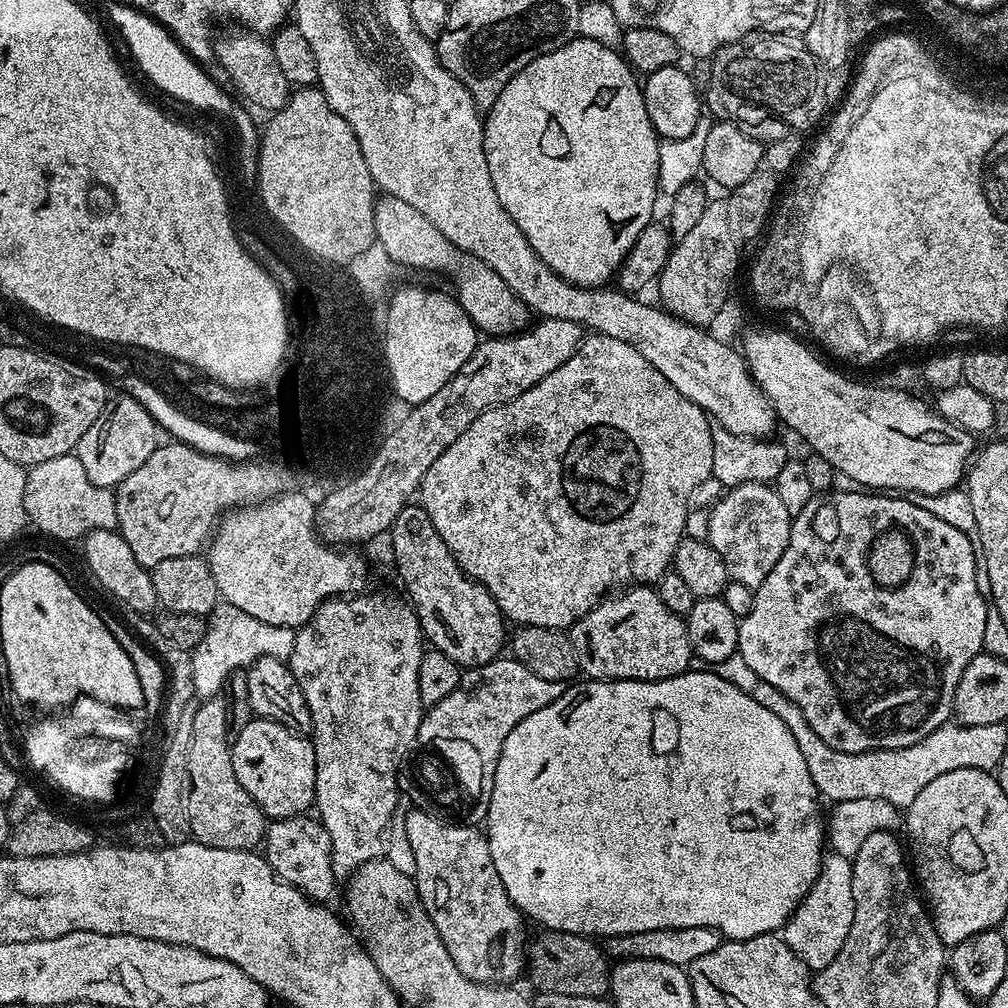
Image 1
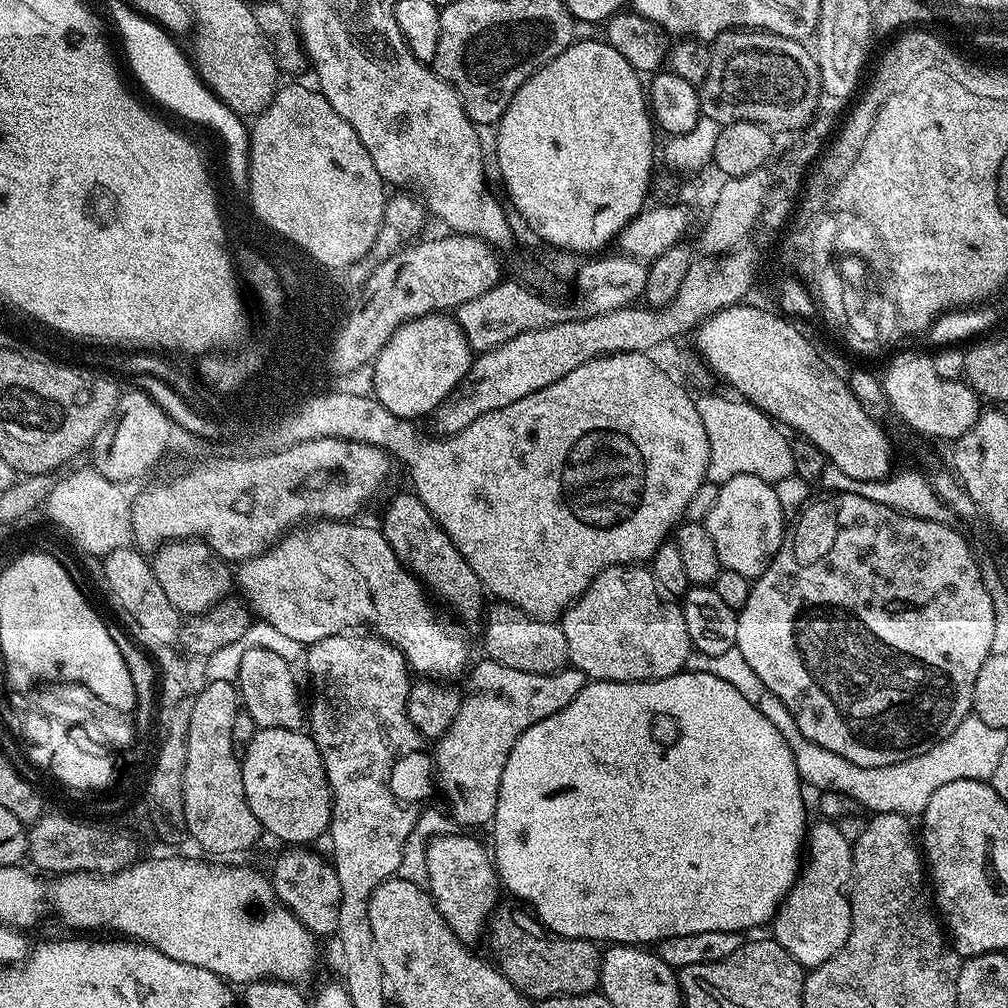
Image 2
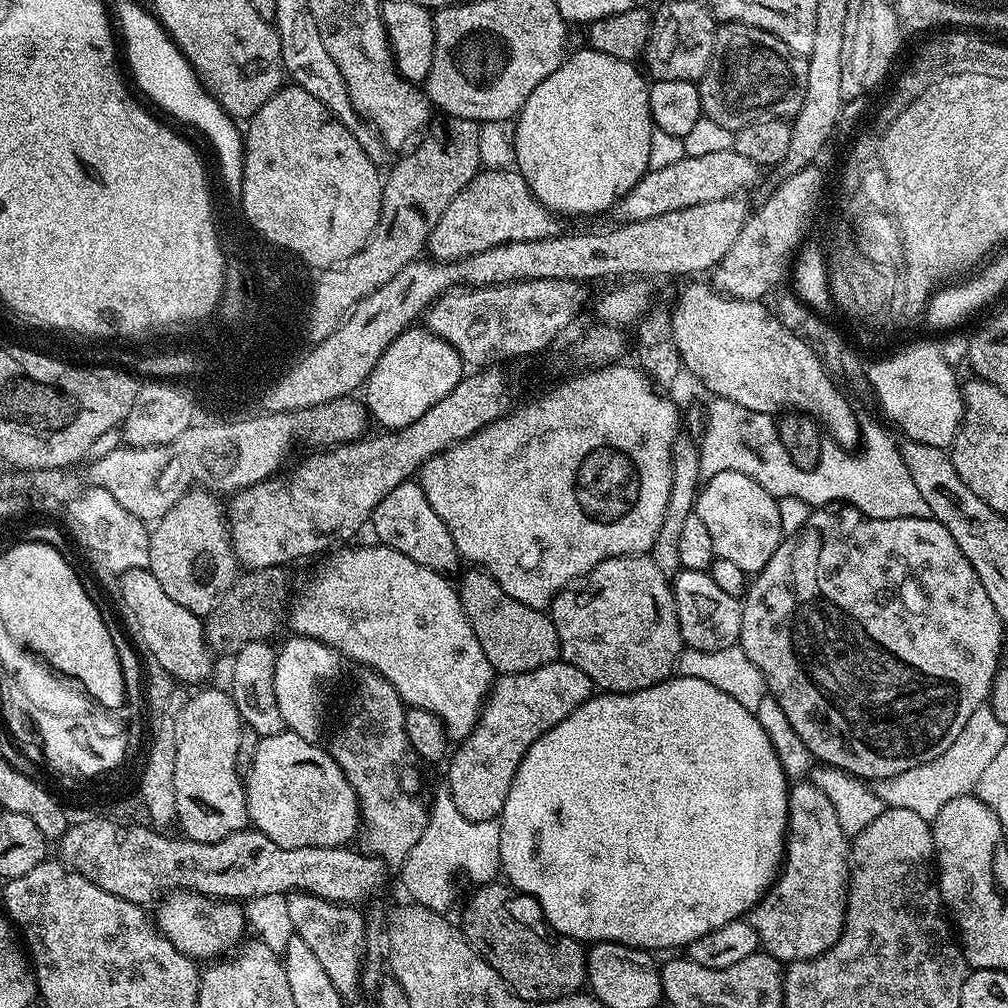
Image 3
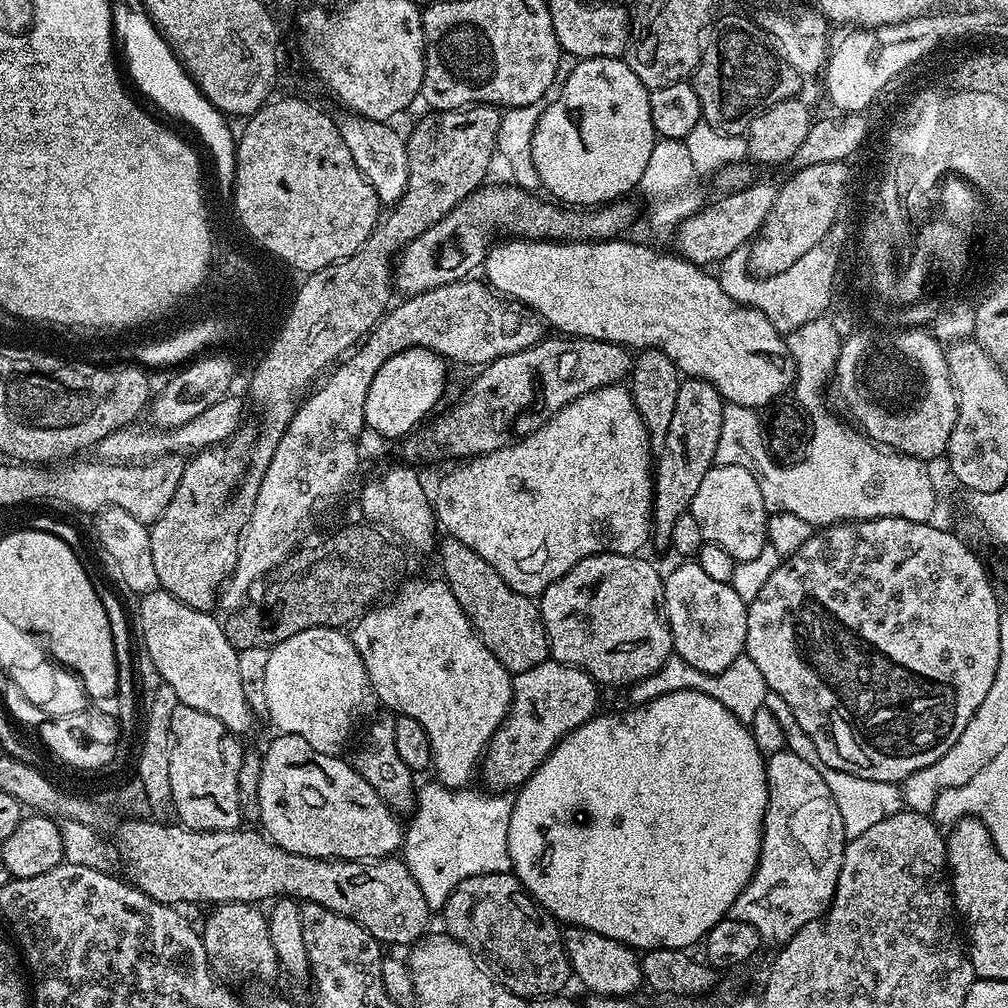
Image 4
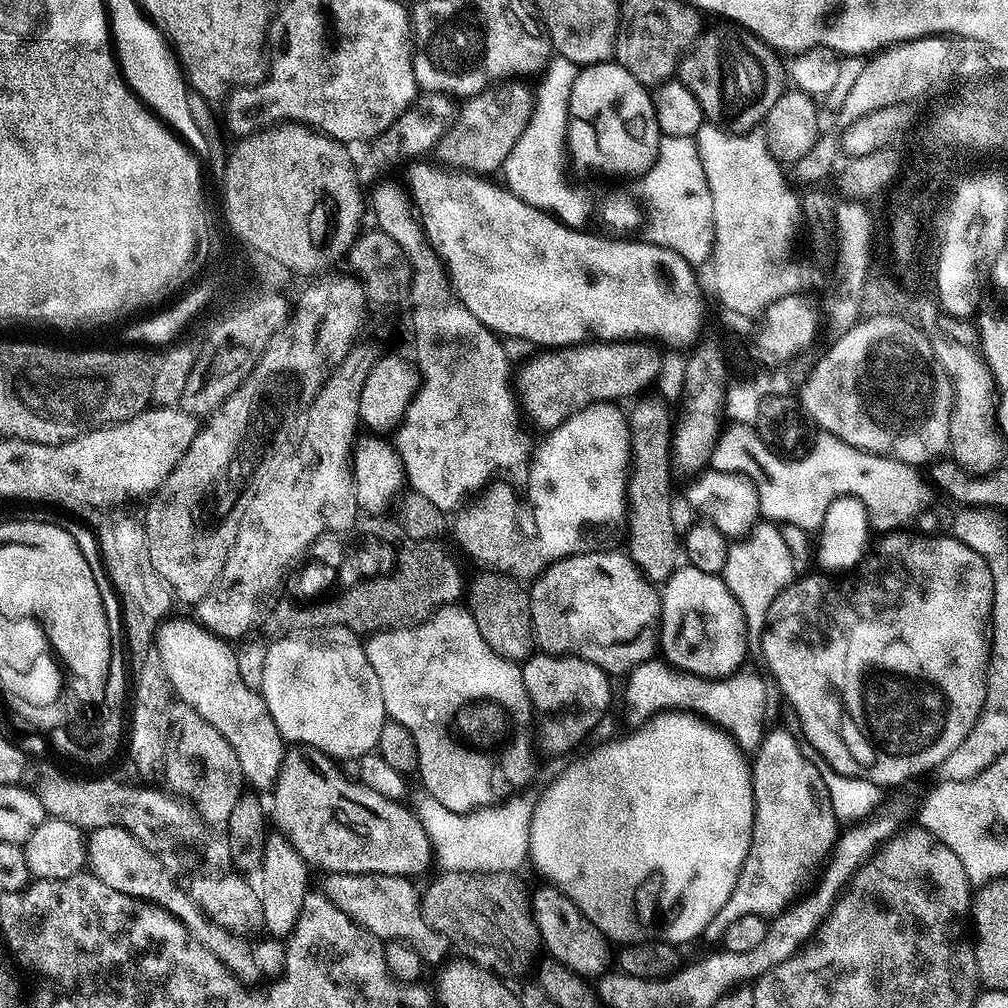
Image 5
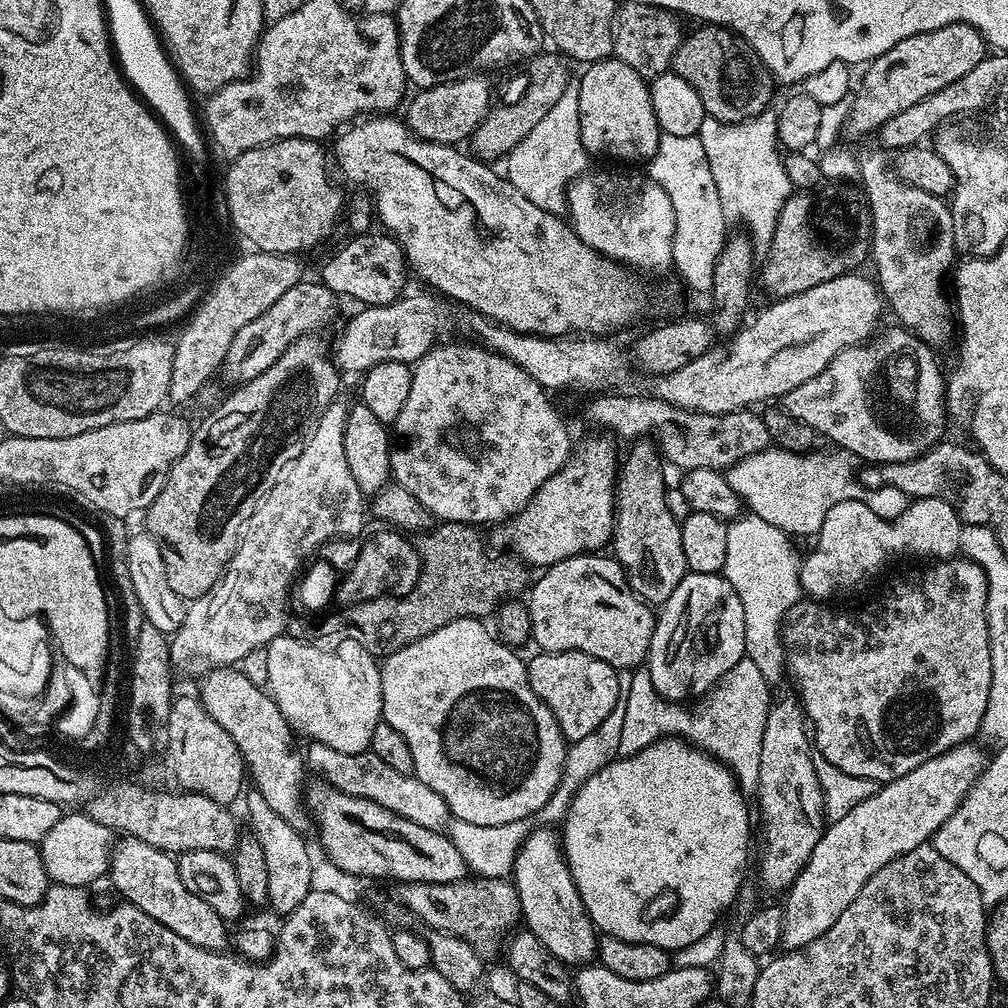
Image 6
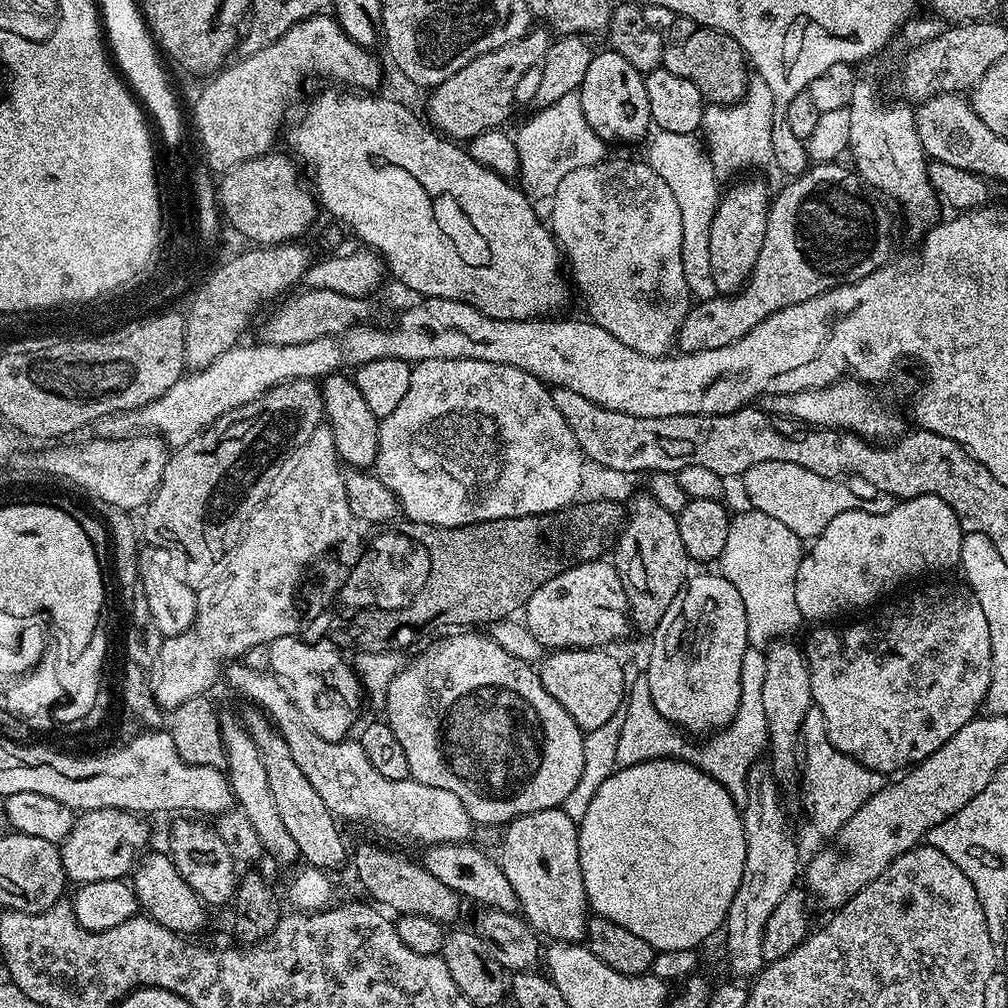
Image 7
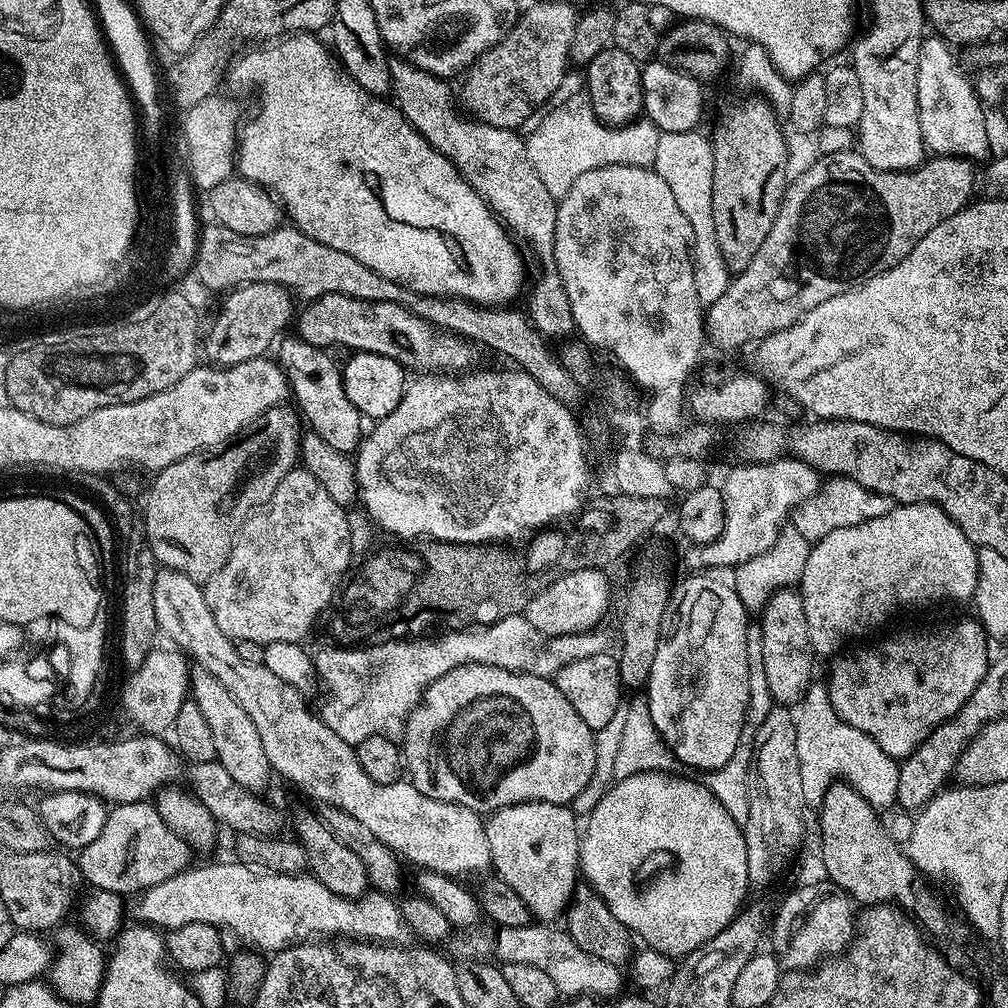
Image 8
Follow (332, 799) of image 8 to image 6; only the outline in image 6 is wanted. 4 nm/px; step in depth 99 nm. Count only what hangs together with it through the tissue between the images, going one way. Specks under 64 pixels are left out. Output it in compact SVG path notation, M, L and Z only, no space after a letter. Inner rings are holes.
M309 743L306 751L306 764L309 769L317 772L323 783L331 788L337 788L358 798L366 798L370 802L378 802L386 810L406 818L410 822L416 822L418 826L427 828L443 829L449 823L450 813L446 802L426 782L422 782L416 775L407 776L398 774L398 770L390 770L382 758L378 758L371 750L360 753L342 753L331 749L330 746Z

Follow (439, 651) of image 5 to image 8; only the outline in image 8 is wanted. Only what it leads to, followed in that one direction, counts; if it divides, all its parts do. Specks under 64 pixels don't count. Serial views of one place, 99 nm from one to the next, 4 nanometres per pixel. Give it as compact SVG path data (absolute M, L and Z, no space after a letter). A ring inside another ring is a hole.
M466 664L463 668L449 672L424 693L424 699L420 707L412 713L409 727L402 738L402 751L410 783L422 794L426 794L430 798L438 798L442 802L461 804L481 814L491 814L506 806L525 804L526 802L571 805L572 800L585 789L586 784L590 782L591 776L594 774L595 736L594 729L586 726L586 722L582 722L582 718L578 718L578 710L574 710L574 706L570 706L570 702L566 702L566 694L562 694L562 690L558 690L549 677L525 676L489 664Z

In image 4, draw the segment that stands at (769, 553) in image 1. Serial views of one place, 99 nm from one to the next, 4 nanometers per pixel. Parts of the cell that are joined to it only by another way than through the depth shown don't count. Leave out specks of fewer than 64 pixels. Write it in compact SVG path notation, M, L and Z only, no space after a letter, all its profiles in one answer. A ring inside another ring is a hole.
M716 464L702 478L698 494L690 509L698 530L702 530L705 541L722 546L730 558L744 561L758 557L768 543L767 522L769 510L762 502L762 490L750 470L737 464Z

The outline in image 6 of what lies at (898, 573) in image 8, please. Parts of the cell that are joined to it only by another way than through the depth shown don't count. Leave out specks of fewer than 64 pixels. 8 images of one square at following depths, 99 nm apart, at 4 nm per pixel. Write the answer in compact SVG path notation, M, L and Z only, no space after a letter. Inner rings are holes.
M922 498L913 499L892 520L882 518L870 510L870 506L863 499L843 500L834 506L826 514L822 522L820 531L814 537L816 545L812 548L812 553L803 557L800 566L800 586L809 597L817 601L824 602L835 592L840 592L843 588L852 588L855 584L863 582L867 576L872 576L891 556L900 556L905 552L908 556L932 556L928 558L952 558L960 552L960 543L958 534L962 527L962 521L959 514L950 506L950 502L942 502L942 498Z

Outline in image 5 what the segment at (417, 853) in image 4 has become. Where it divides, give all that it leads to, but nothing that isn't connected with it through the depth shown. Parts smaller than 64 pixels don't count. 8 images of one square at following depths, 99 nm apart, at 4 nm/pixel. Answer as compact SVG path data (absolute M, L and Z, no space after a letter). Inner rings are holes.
M529 786L511 796L507 800L492 804L489 808L475 808L472 812L455 812L446 810L442 802L430 795L423 797L418 815L432 846L435 863L441 864L444 872L514 872L526 864L528 855L528 824L532 821L532 809L538 799L535 787Z

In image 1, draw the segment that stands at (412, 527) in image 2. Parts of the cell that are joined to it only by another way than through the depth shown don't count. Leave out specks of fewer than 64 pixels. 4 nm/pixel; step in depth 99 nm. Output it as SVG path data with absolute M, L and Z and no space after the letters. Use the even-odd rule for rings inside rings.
M409 502L398 514L398 518L392 523L390 537L392 536L392 556L396 559L396 572L408 591L407 599L420 620L420 629L424 632L424 639L435 651L444 652L446 658L459 664L461 669L481 668L497 659L500 652L506 648L506 632L504 627L506 621L500 615L498 602L490 595L476 580L471 580L466 573L460 569L454 554L442 542L438 530L434 530L434 522L426 514L426 510L419 503Z

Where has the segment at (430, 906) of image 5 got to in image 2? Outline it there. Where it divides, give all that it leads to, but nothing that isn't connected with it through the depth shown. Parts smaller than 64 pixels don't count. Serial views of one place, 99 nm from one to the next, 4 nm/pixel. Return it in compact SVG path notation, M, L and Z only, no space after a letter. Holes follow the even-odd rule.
M497 907L490 917L492 948L501 974L521 994L539 1002L552 996L581 996L597 991L602 952L593 941L555 936L531 911L504 907Z

